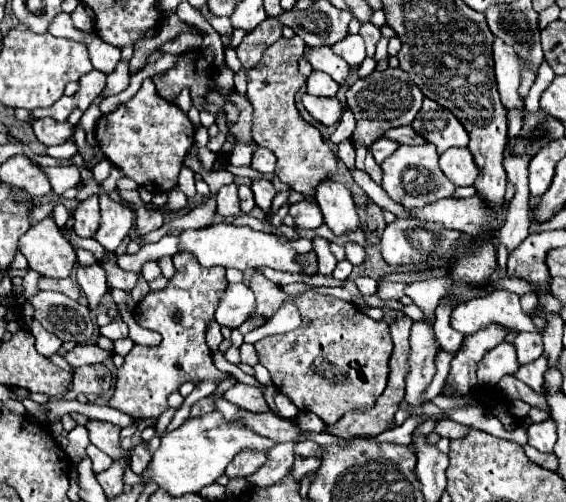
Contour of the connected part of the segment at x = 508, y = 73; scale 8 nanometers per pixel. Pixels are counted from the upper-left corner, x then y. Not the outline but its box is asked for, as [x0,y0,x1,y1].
[493,38,525,114]

